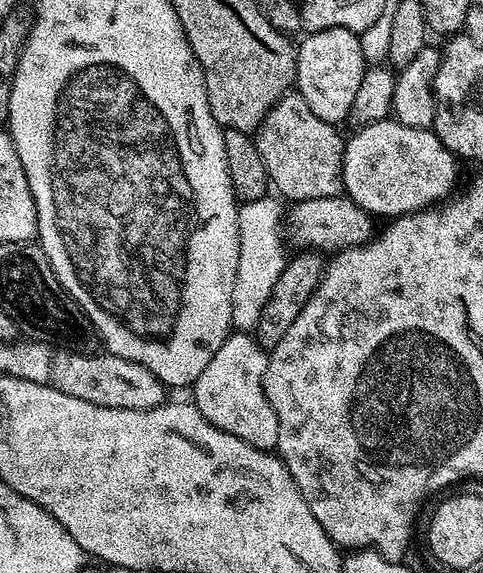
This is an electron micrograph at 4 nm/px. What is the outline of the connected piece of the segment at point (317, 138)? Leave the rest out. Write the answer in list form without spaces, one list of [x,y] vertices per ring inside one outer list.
[[[299,93],[283,95],[254,132],[256,148],[274,191],[293,204],[339,196],[344,189],[346,139],[336,131],[333,124],[310,113],[310,105]]]

